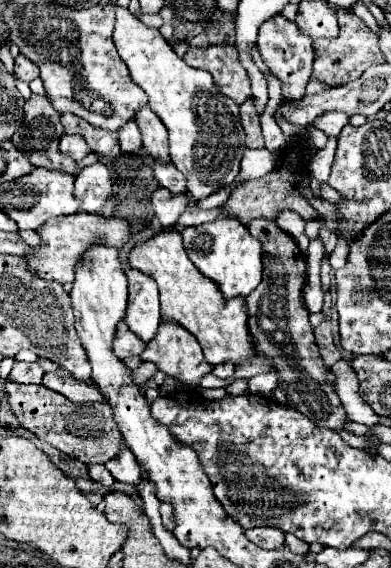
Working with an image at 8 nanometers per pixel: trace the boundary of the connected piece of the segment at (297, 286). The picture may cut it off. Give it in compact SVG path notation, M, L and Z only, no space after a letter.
M252 220L246 224L250 234L258 238L262 244L262 268L264 276L260 286L246 296L246 310L248 310L248 332L254 340L256 354L272 360L274 370L278 372L280 388L288 396L288 404L308 416L314 424L326 428L344 428L348 416L344 406L334 388L326 384L328 368L324 366L314 332L310 326L310 312L302 300L302 288L306 284L306 262L296 240L278 230L274 222L266 220Z

